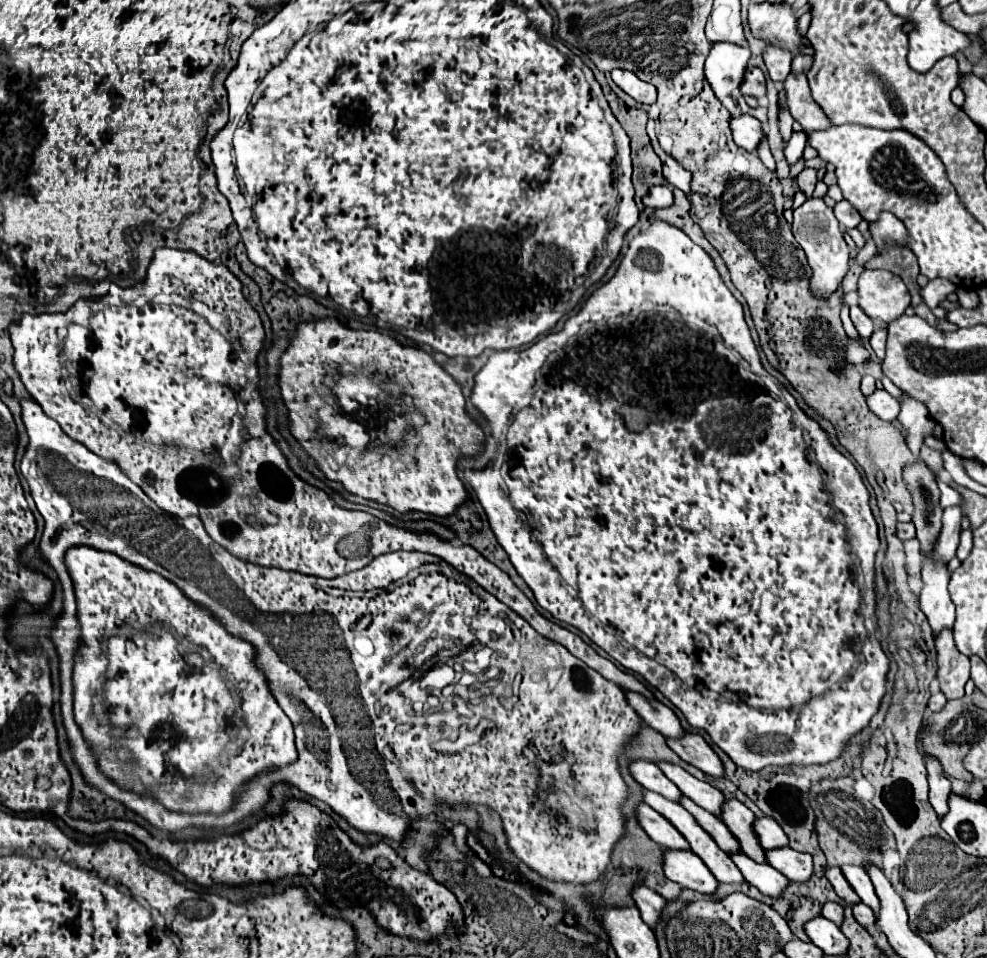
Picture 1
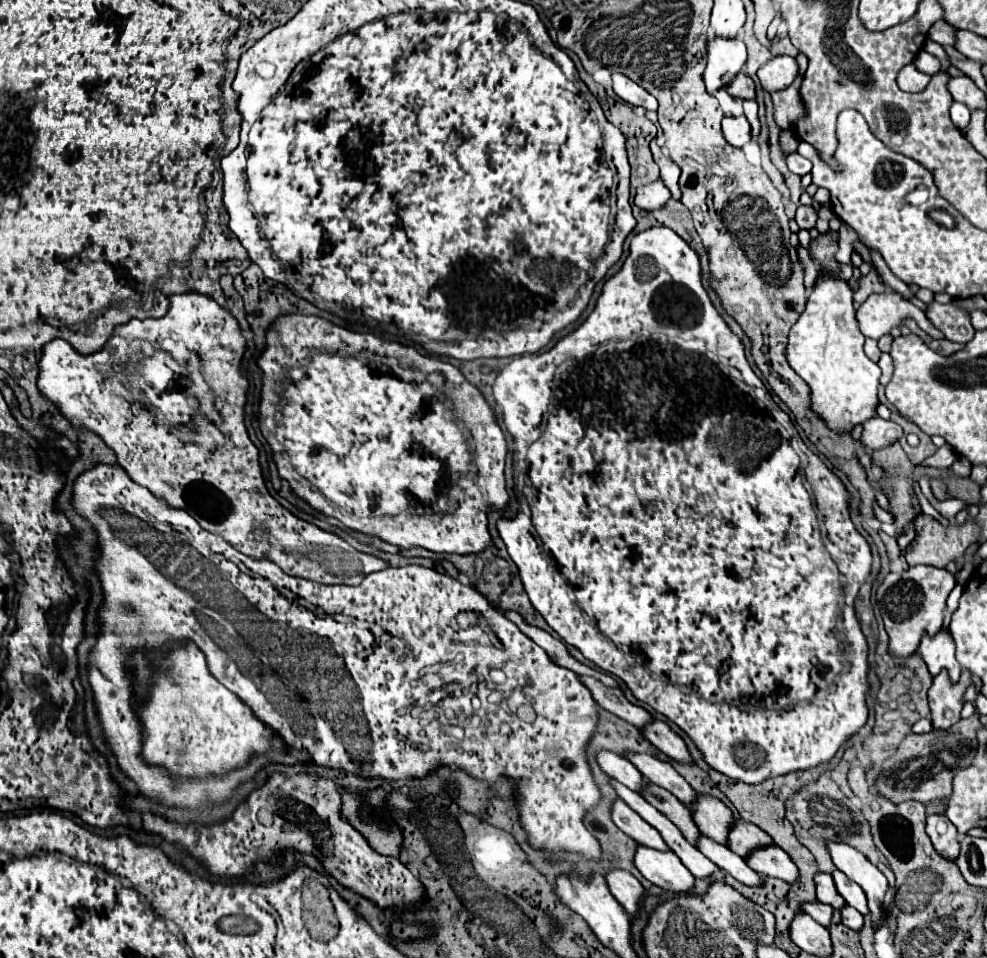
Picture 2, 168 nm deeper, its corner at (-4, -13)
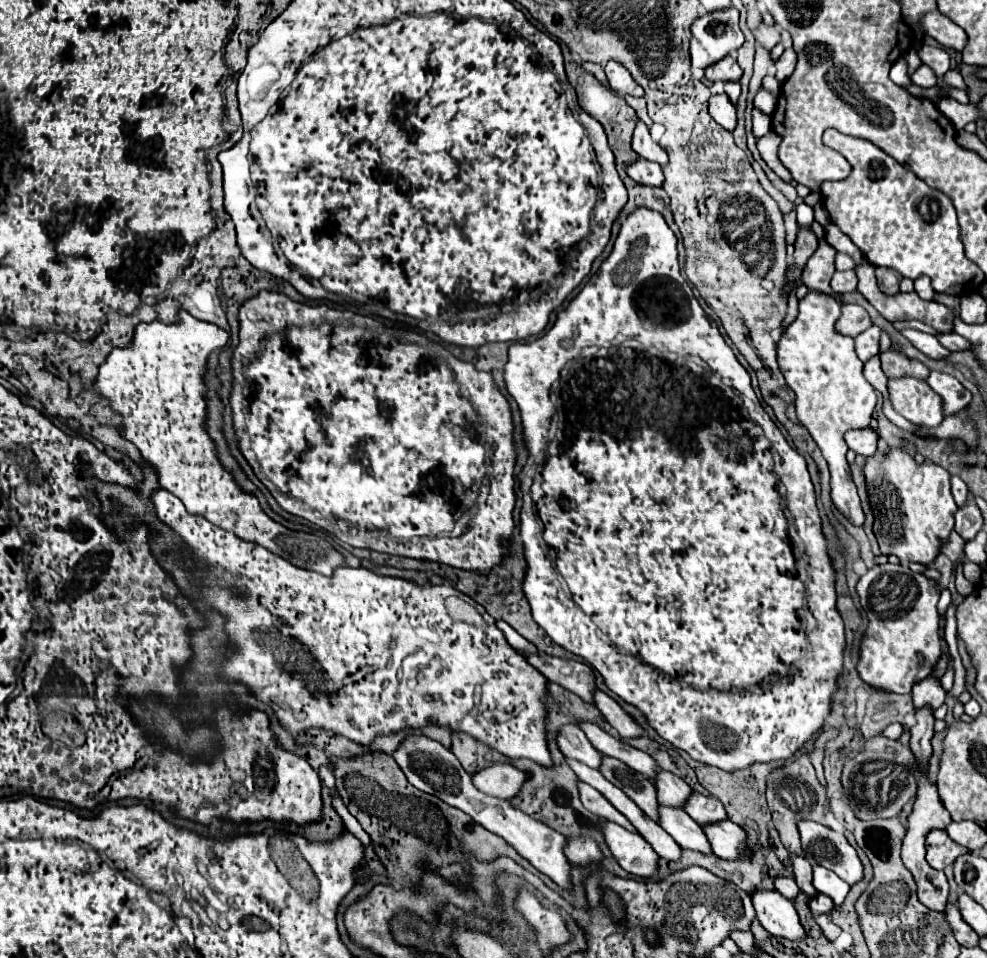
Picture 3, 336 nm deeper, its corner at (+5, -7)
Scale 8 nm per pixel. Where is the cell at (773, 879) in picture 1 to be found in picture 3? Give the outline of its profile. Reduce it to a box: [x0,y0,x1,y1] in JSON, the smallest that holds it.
[661,806,713,854]

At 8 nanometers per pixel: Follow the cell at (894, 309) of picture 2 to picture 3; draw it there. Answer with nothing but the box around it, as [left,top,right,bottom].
[837,304,873,336]

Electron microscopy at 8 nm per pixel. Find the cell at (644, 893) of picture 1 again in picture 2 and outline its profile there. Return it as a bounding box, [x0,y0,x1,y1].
[604,870,644,914]

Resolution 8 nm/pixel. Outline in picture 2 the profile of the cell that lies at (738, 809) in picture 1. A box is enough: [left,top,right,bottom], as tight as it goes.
[688,794,734,844]

